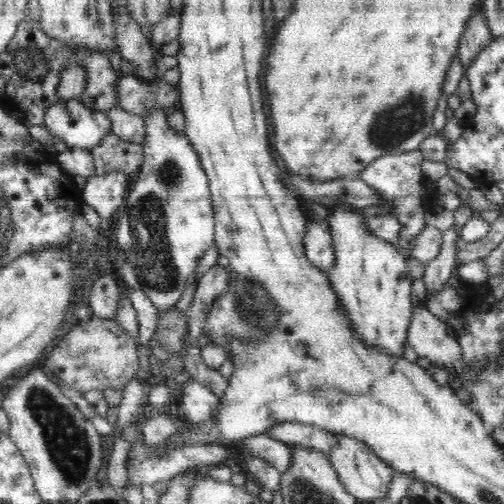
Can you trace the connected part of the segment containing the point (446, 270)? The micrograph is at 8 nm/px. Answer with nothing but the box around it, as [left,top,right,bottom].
[423,225,461,295]

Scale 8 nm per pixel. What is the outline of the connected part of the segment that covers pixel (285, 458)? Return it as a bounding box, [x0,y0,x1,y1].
[241,433,292,473]

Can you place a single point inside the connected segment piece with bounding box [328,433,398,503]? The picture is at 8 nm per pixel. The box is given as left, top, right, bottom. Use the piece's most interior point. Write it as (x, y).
(364, 475)

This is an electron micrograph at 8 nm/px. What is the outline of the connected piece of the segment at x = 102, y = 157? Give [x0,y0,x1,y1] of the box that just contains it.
[90,131,143,183]

